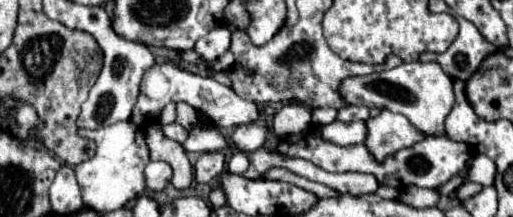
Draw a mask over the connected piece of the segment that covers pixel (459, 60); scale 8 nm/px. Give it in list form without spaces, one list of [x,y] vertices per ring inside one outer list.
[[[463,17],[459,21],[459,35],[451,43],[451,47],[445,53],[423,53],[421,61],[435,61],[443,67],[443,71],[453,77],[467,81],[479,67],[479,63],[495,51],[493,45],[489,45],[477,27],[471,21],[465,21]]]

